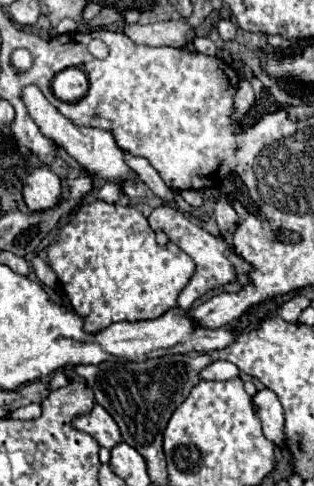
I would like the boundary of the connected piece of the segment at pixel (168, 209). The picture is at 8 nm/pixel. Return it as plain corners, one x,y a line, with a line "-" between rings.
161,205
161,207
157,207
157,209
149,215
149,225
151,225
153,231
157,231
157,229
165,231
167,237
169,237
169,241
173,241
175,245
179,245
179,247
195,261
195,265
197,265
195,277
189,281
189,285
183,289
183,293
181,293
179,299
177,299
179,309
185,311
185,313
187,313
187,311
191,309
191,305
193,305
201,295
205,295
207,291
217,289
217,287
223,287
223,285
227,285
227,283
235,283
235,275
239,275
239,273
249,275
249,273
253,271
253,265
247,263
243,257
239,257
239,255
235,253
235,249
233,249
223,237
211,235
209,231
205,231
205,229
199,227
199,225
195,225
189,217
185,217
179,209
175,209
175,207
171,207
171,205

